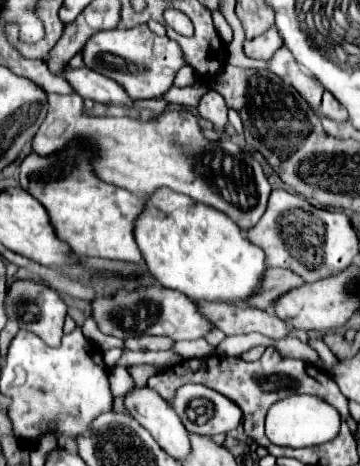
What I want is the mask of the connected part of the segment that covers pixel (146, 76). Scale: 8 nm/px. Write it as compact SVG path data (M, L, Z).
M140 24L132 30L112 28L112 30L96 32L86 42L80 54L88 68L92 68L94 72L102 76L116 80L134 100L162 96L172 86L176 72L184 66L184 58L182 58L178 44L170 40L168 36L164 38L156 36L148 28L148 24Z

